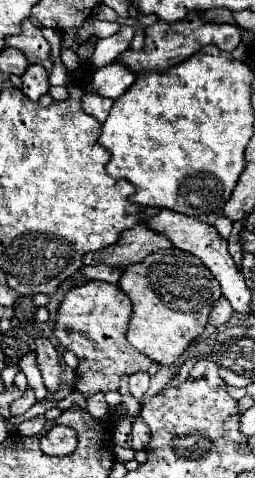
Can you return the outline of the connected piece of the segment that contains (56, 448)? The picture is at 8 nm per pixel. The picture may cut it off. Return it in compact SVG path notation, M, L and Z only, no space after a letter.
M54 426L40 440L40 448L48 456L66 456L74 450L74 446L76 446L76 434L72 428L66 426Z

